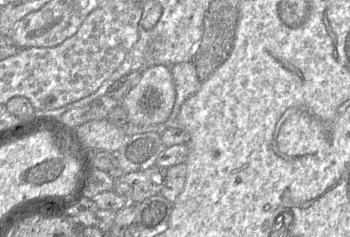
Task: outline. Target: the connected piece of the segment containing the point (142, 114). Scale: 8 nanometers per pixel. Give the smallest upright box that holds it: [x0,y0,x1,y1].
[121,65,176,125]

